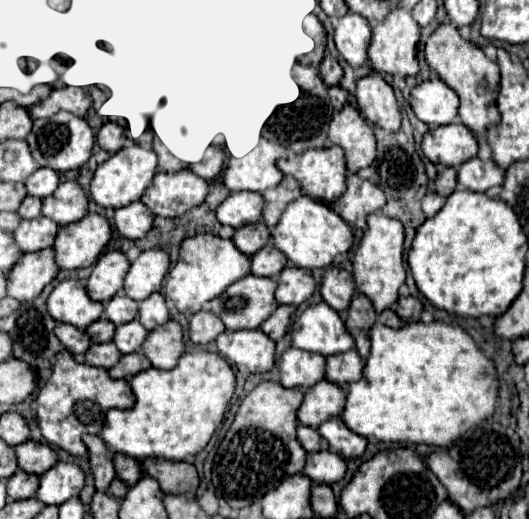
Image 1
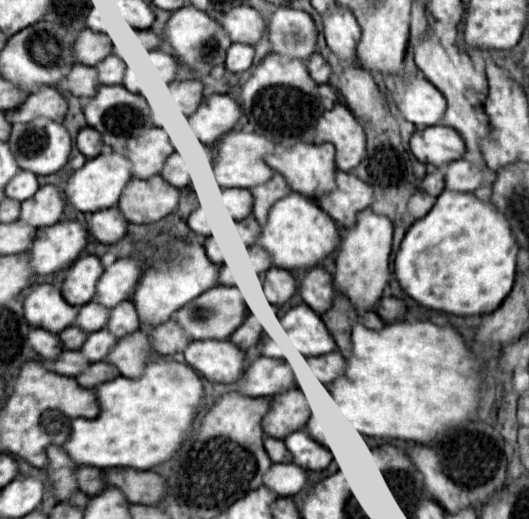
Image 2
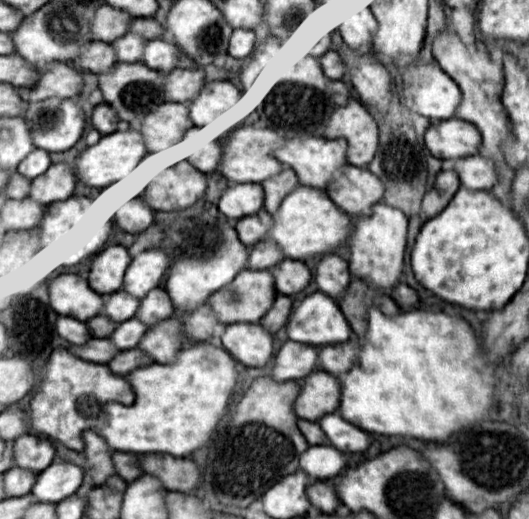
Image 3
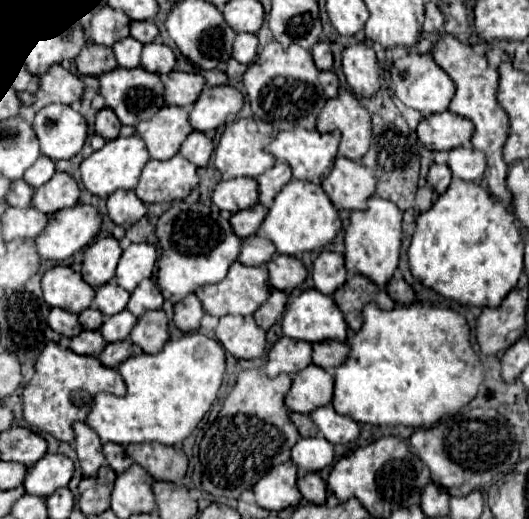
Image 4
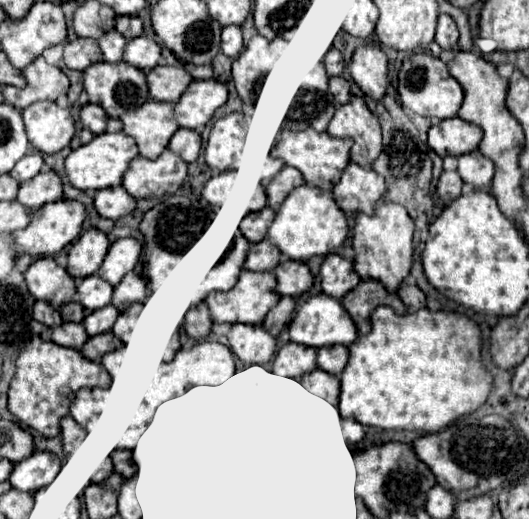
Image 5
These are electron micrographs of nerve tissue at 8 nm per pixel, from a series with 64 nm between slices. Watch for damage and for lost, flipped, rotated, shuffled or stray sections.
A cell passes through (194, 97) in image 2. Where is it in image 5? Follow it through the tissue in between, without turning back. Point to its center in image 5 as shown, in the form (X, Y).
(167, 84)

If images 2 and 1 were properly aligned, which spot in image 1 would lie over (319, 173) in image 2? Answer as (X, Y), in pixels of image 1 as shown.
(328, 175)

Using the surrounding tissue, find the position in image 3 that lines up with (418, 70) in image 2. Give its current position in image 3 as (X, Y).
(434, 61)

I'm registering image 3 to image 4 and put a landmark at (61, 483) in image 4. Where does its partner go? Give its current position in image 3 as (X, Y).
(68, 491)

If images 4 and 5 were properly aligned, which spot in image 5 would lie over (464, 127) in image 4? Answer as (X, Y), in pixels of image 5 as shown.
(475, 133)

